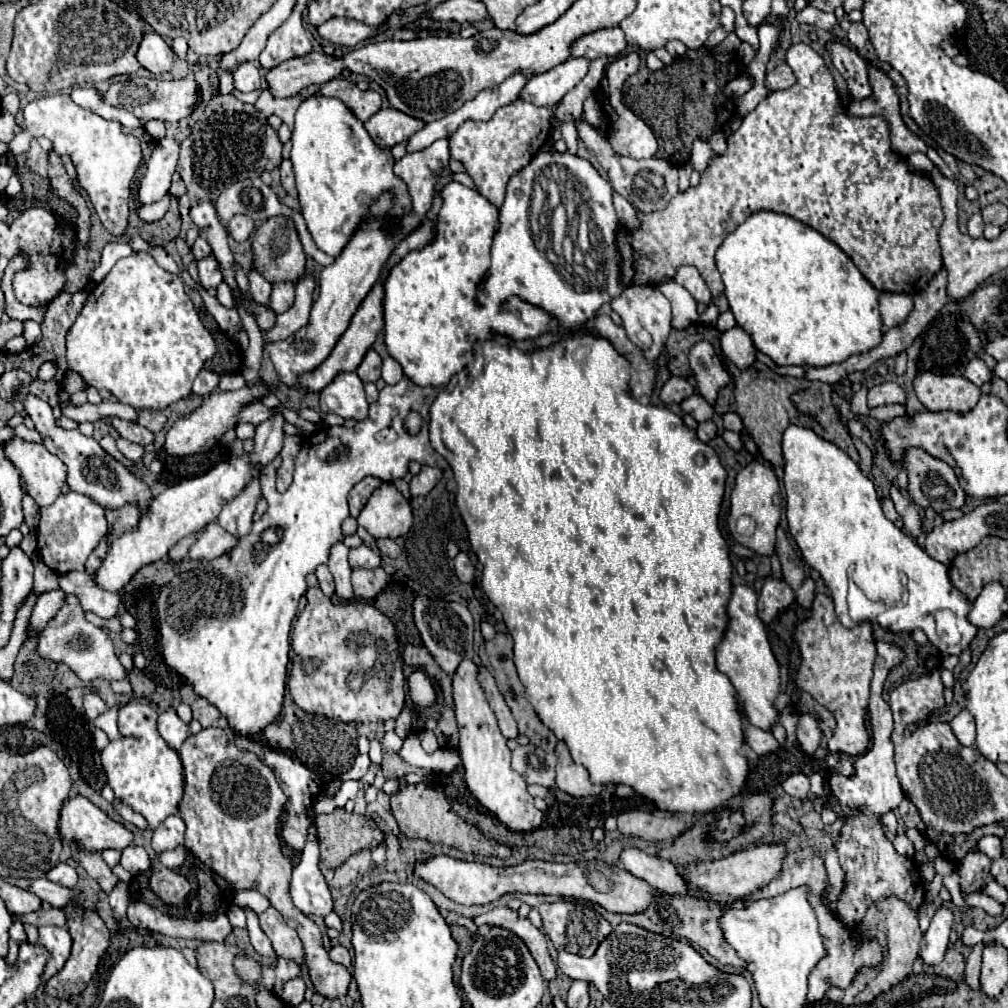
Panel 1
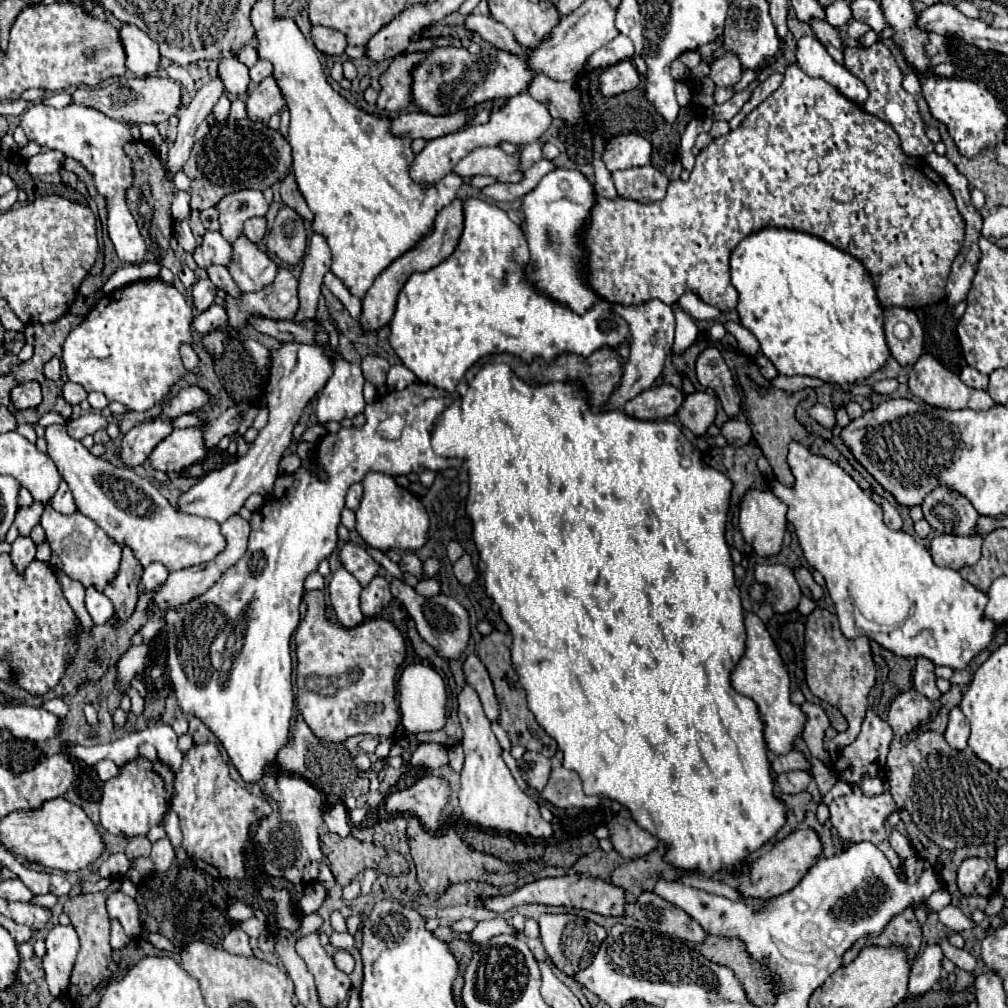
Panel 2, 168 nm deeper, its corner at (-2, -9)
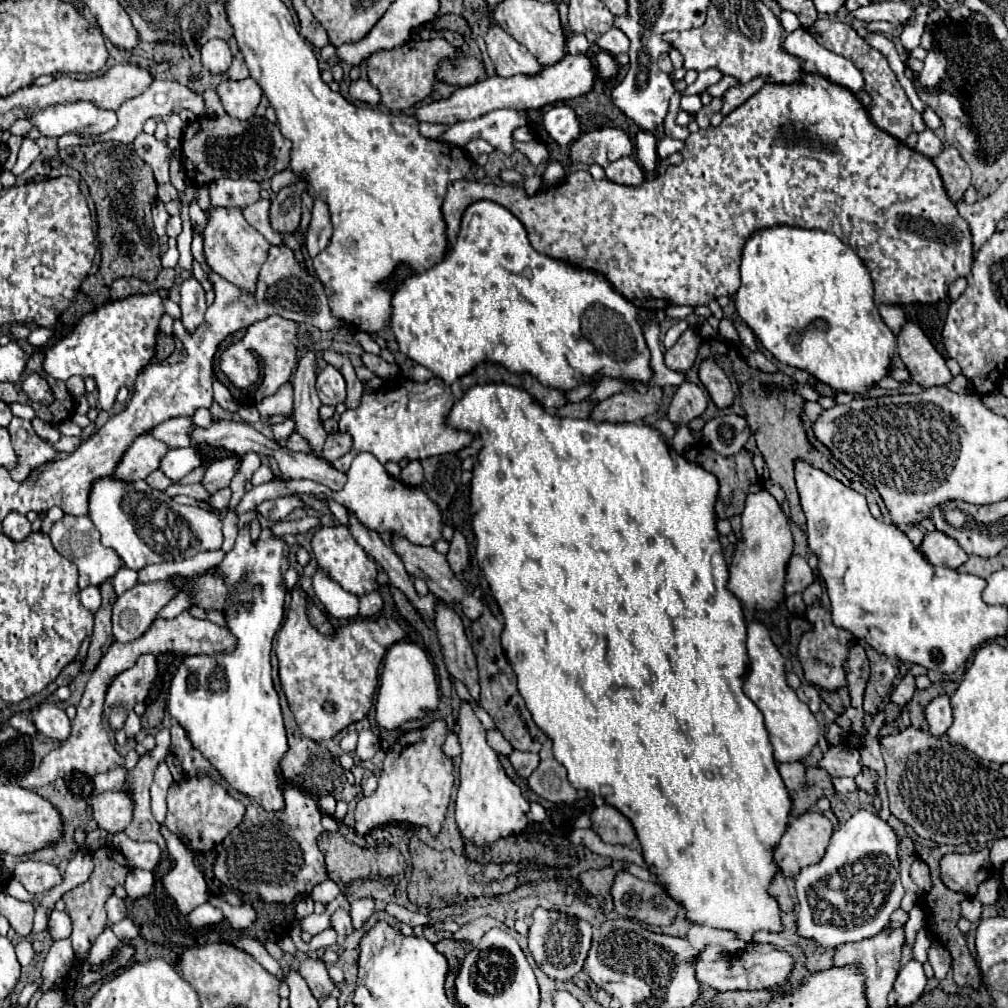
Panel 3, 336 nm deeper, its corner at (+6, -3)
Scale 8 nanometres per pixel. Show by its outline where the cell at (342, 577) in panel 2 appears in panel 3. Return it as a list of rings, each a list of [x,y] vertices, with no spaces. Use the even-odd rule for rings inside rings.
[[[317,571],[313,577],[313,589],[319,601],[325,605],[325,611],[335,619],[353,619],[359,611],[359,599],[345,591],[337,581],[329,579],[325,573]]]

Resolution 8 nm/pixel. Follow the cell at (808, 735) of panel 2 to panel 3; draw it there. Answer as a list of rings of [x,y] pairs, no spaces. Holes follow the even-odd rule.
[[[801,683],[801,687],[797,689],[797,695],[799,695],[799,699],[803,701],[803,703],[807,703],[809,705],[809,709],[813,711],[813,713],[817,713],[819,711],[819,703],[821,703],[821,695],[819,695],[819,691],[815,689],[815,685],[811,685],[811,683]]]

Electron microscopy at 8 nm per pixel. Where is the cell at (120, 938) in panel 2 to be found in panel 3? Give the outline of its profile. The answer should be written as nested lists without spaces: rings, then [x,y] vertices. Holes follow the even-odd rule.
[[[107,927],[107,929],[95,939],[95,943],[91,945],[89,955],[87,955],[87,961],[89,961],[91,965],[107,963],[107,961],[115,955],[115,951],[119,949],[119,945],[121,945],[121,941],[119,941],[119,939],[115,937],[115,933]]]

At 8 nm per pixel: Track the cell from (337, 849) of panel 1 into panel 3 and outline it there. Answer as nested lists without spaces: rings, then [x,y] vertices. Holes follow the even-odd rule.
[[[323,833],[319,837],[319,849],[325,855],[327,875],[341,887],[357,879],[379,879],[379,853],[375,849],[363,849],[347,841],[341,833]]]

